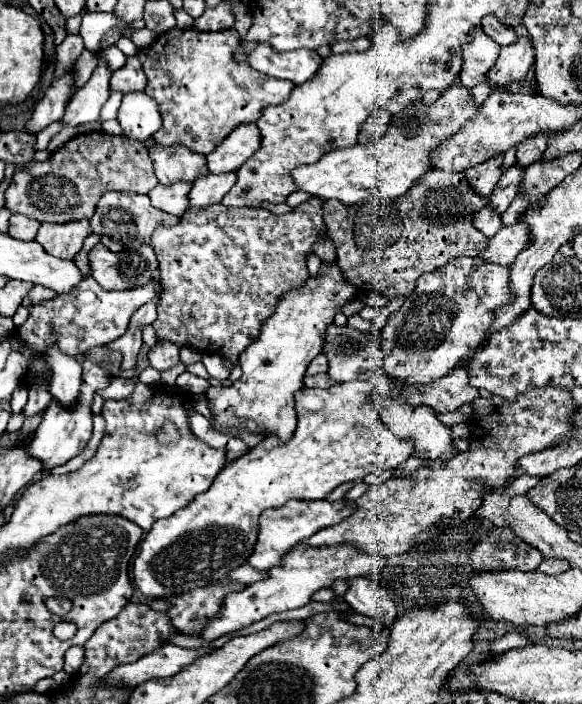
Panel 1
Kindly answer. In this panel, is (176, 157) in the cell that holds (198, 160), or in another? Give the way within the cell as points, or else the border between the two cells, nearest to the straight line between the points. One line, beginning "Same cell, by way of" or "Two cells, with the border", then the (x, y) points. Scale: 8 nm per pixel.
Same cell, by way of (187, 161)

